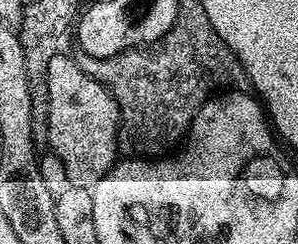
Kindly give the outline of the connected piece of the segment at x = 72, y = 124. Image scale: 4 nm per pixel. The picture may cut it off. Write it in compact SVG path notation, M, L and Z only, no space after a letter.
M58 53L48 66L48 142L64 166L67 182L91 188L118 159L116 128L120 114L108 88L95 74L87 75L70 56Z

